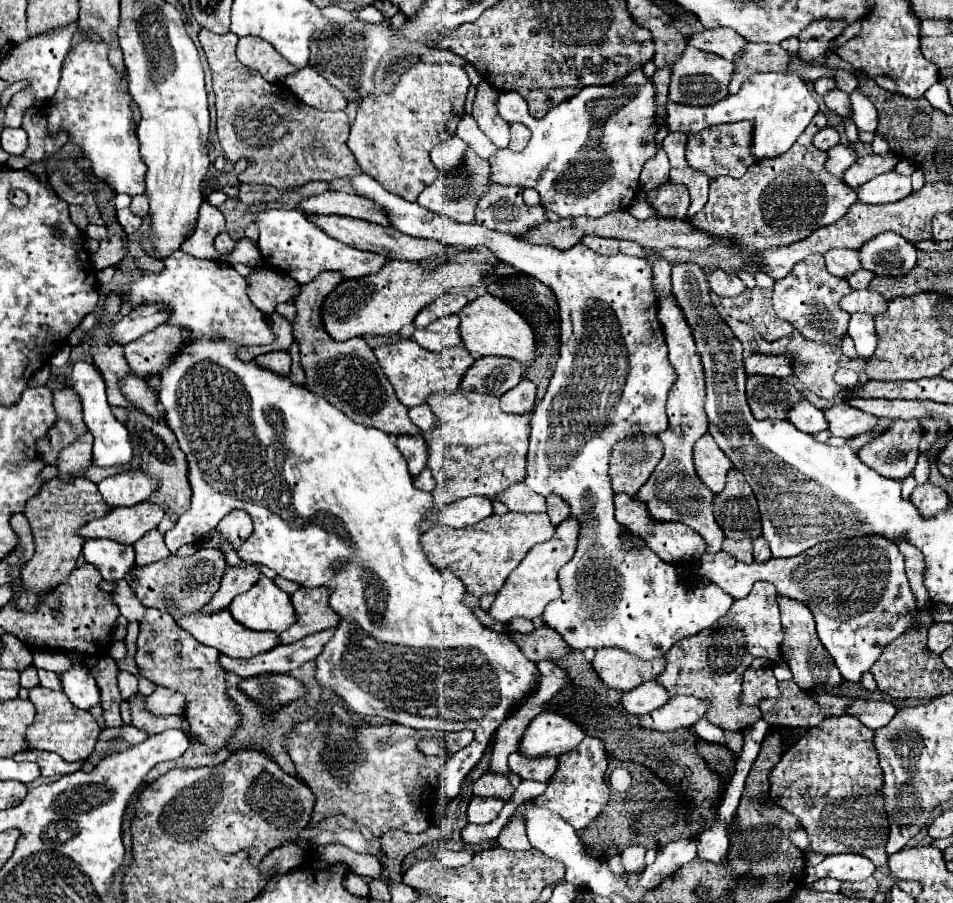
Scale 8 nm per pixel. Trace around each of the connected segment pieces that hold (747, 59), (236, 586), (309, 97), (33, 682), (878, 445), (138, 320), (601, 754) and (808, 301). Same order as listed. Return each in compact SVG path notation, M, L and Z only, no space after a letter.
M751 44L751 50L747 50L735 62L735 74L729 86L729 94L739 92L741 84L749 76L759 72L789 74L789 52L783 50L779 44Z
M247 564L245 568L227 566L221 580L221 588L217 590L215 598L211 598L207 606L203 606L203 614L215 614L215 610L225 610L231 604L231 600L237 594L243 594L247 588L251 588L259 576L261 572L257 564Z
M305 66L295 74L287 76L285 86L307 106L315 106L319 110L345 110L347 100L343 94L333 88L317 70Z
M29 668L29 670L23 670L21 672L21 686L23 688L33 688L39 684L39 678L37 678L37 668Z
M897 420L889 430L877 436L873 442L859 450L859 458L891 480L903 480L909 476L917 462L917 444L923 436L919 422Z
M147 302L147 306L133 308L113 326L113 340L119 344L129 344L163 322L167 322L167 310L163 310L163 306L155 306L155 302Z
M587 736L575 750L559 756L559 766L555 776L547 782L545 794L537 798L539 806L545 806L565 818L575 830L587 828L609 802L609 786L605 780L607 772L607 754L599 738Z
M811 254L803 262L795 264L785 278L775 282L773 308L777 318L793 324L807 340L841 346L841 340L847 336L847 322L851 316L841 310L839 300L849 292L851 286L847 286L847 280L829 274L821 254Z

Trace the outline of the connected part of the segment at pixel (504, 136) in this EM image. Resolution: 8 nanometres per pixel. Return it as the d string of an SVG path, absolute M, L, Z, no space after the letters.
M481 80L481 84L477 86L477 98L473 102L473 118L477 120L481 132L497 146L497 148L507 148L509 144L509 124L499 118L497 108L495 108L495 100L497 100L497 90L487 84L485 80Z

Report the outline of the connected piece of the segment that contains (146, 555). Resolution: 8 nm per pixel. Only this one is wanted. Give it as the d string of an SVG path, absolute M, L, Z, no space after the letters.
M159 530L147 532L133 548L135 548L135 562L137 562L137 566L159 562L161 558L167 558L171 554L167 550L165 542L163 542L163 532L159 532Z

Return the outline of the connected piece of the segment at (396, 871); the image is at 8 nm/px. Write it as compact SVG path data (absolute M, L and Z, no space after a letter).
M435 824L429 826L429 830L421 834L409 834L403 830L389 830L381 838L381 852L377 854L381 866L383 866L383 876L401 876L401 864L407 854L417 850L419 846L441 841L443 836L440 828Z

